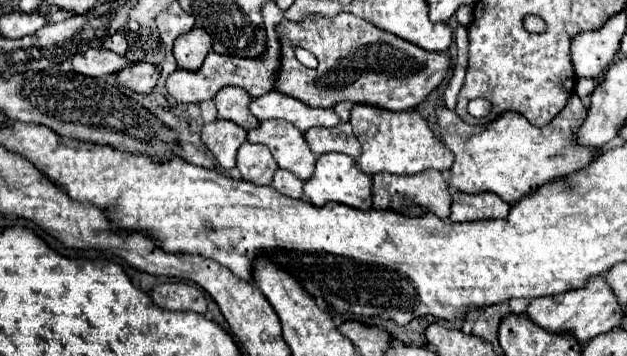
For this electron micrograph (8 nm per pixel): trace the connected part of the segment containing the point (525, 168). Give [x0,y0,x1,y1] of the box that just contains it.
[436,93,598,205]

